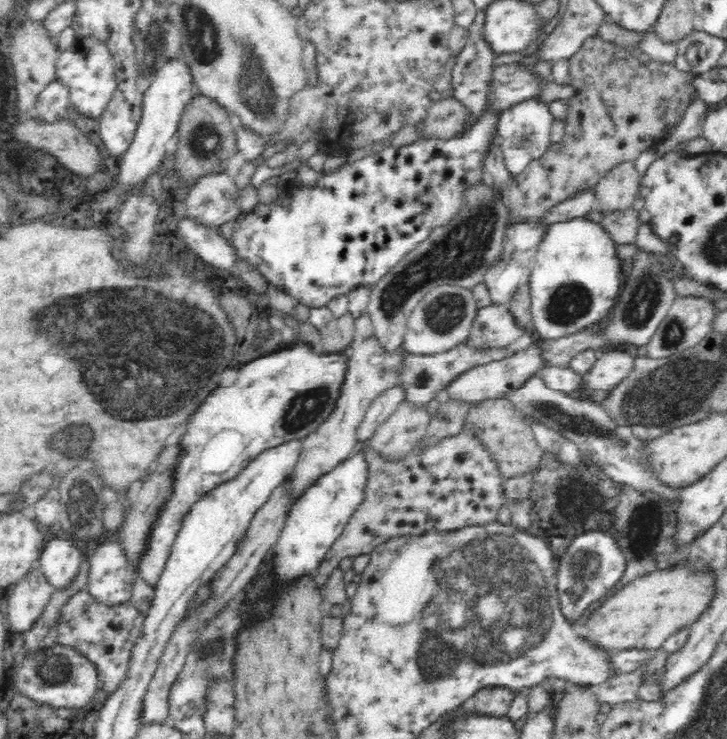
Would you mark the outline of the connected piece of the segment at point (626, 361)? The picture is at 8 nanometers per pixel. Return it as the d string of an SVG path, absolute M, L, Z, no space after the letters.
M606 352L596 359L583 380L592 390L616 389L633 372L634 358L628 352Z

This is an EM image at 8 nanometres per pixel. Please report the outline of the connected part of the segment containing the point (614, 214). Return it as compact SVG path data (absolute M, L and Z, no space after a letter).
M633 208L622 210L604 210L604 218L600 226L610 234L614 243L618 245L635 244L637 240L633 237L638 232L640 225L638 212Z

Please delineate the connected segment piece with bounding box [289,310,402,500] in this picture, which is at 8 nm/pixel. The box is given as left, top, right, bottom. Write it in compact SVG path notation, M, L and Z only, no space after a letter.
M366 310L355 316L354 332L354 339L346 352L346 374L344 374L340 395L334 410L312 434L303 438L298 462L293 474L289 477L291 479L291 496L294 500L306 488L310 488L323 474L334 470L337 464L350 458L361 447L360 442L356 439L356 432L366 410L376 398L382 396L385 390L391 389L398 382L402 352L390 355L382 348L374 336L373 322Z

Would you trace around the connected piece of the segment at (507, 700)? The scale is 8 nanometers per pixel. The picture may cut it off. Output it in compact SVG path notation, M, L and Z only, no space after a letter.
M484 687L469 700L469 708L478 715L505 717L517 694L504 687Z

